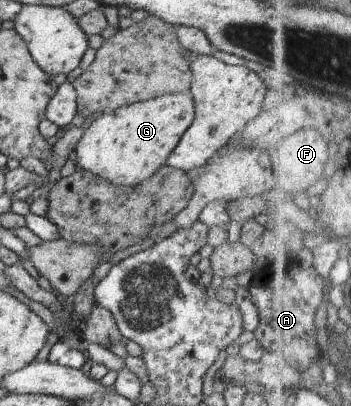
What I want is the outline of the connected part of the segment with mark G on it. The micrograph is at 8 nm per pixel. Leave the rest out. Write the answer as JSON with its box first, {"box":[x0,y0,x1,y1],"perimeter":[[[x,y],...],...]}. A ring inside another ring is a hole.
{"box":[74,91,195,186],"perimeter":[[[191,91],[175,92],[100,115],[85,130],[74,155],[77,166],[116,186],[138,186],[166,165],[170,153],[192,120],[195,108]]]}

